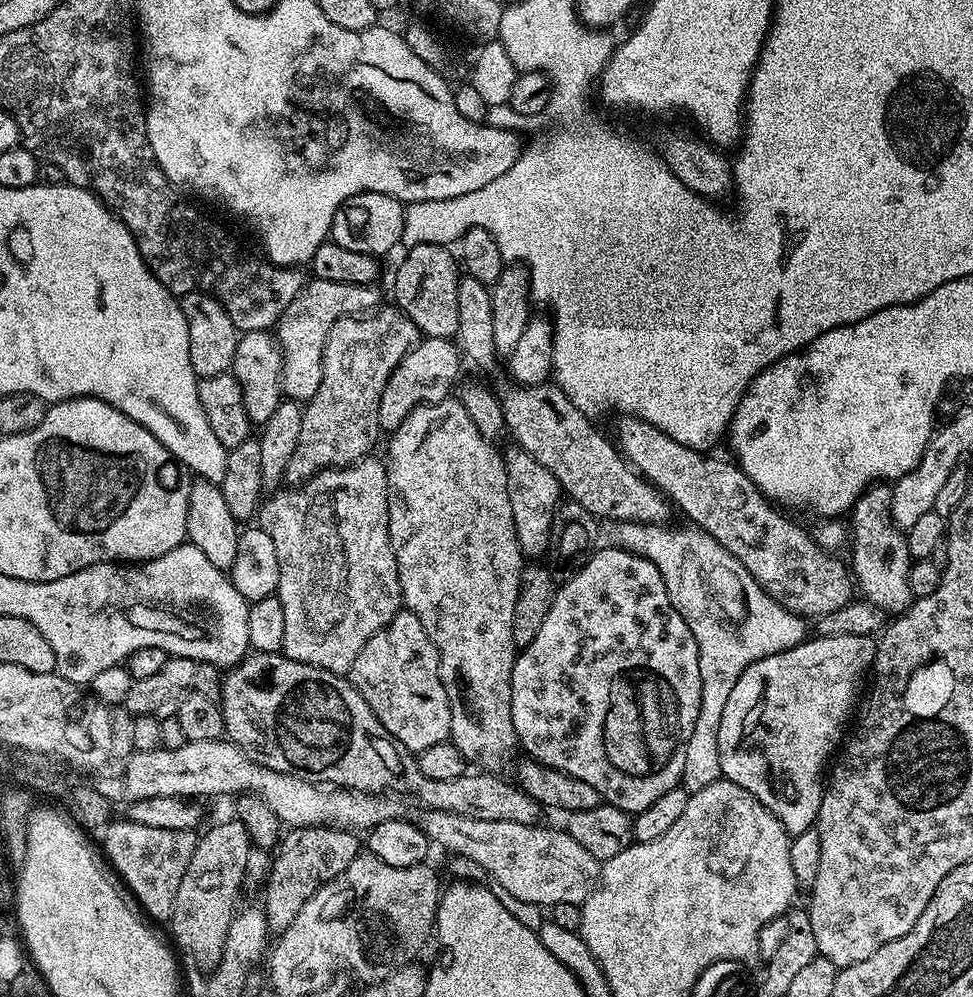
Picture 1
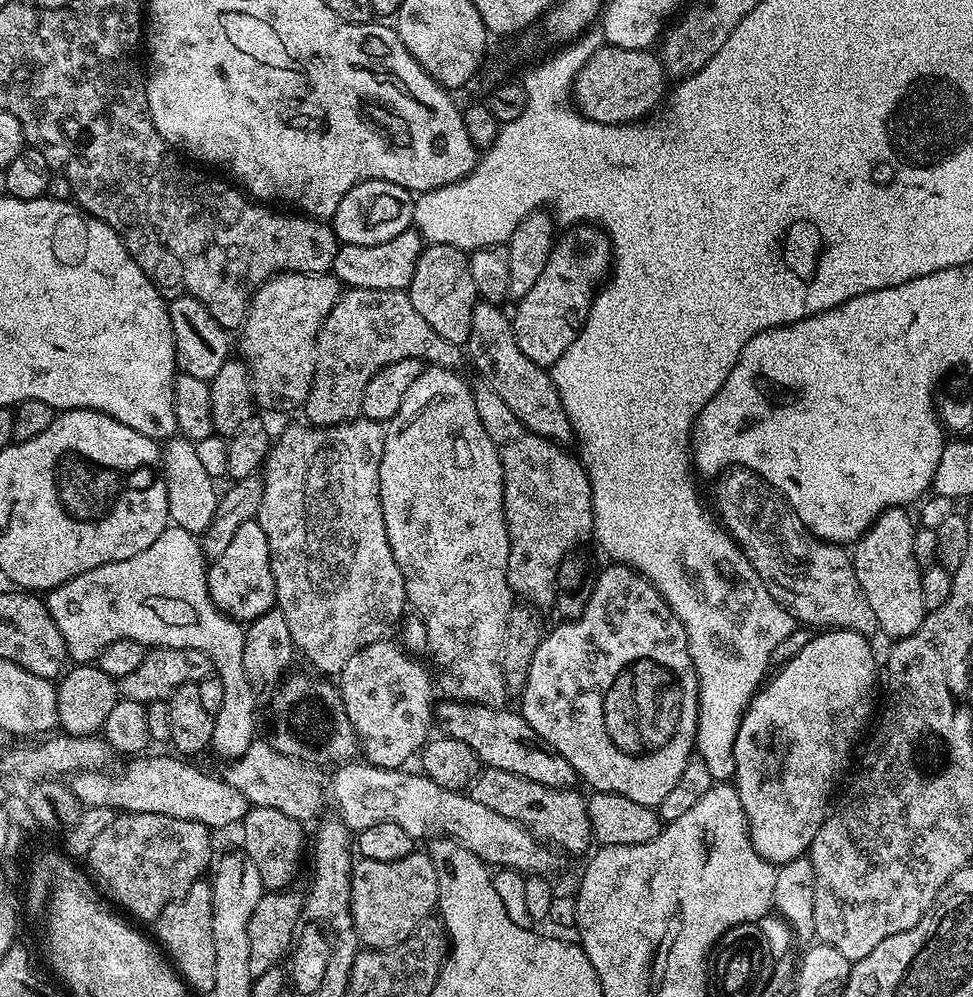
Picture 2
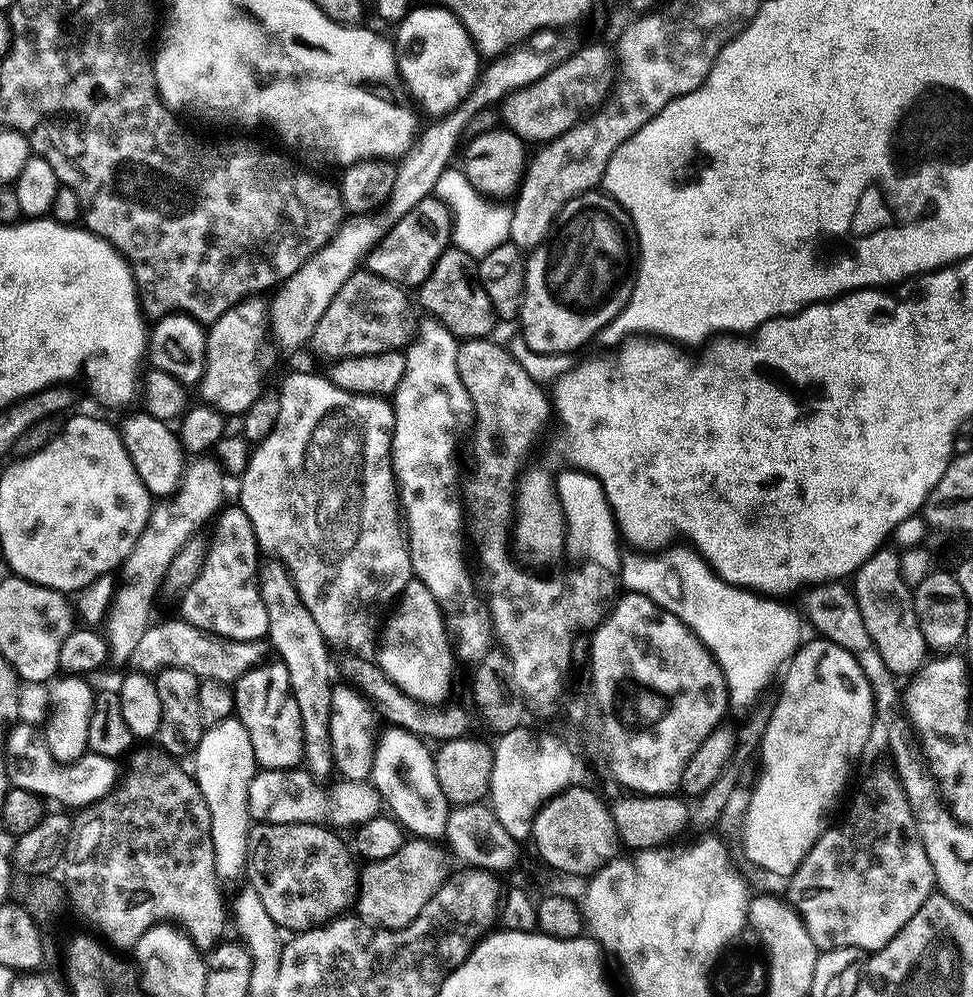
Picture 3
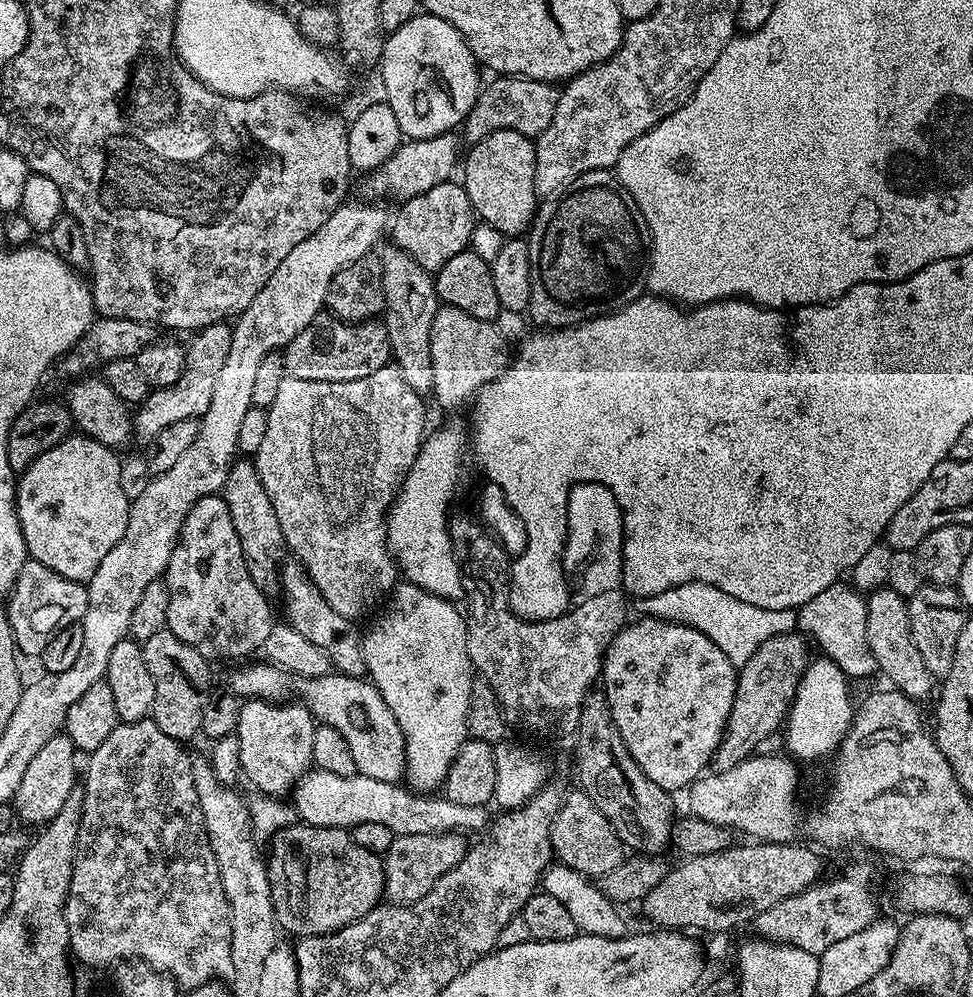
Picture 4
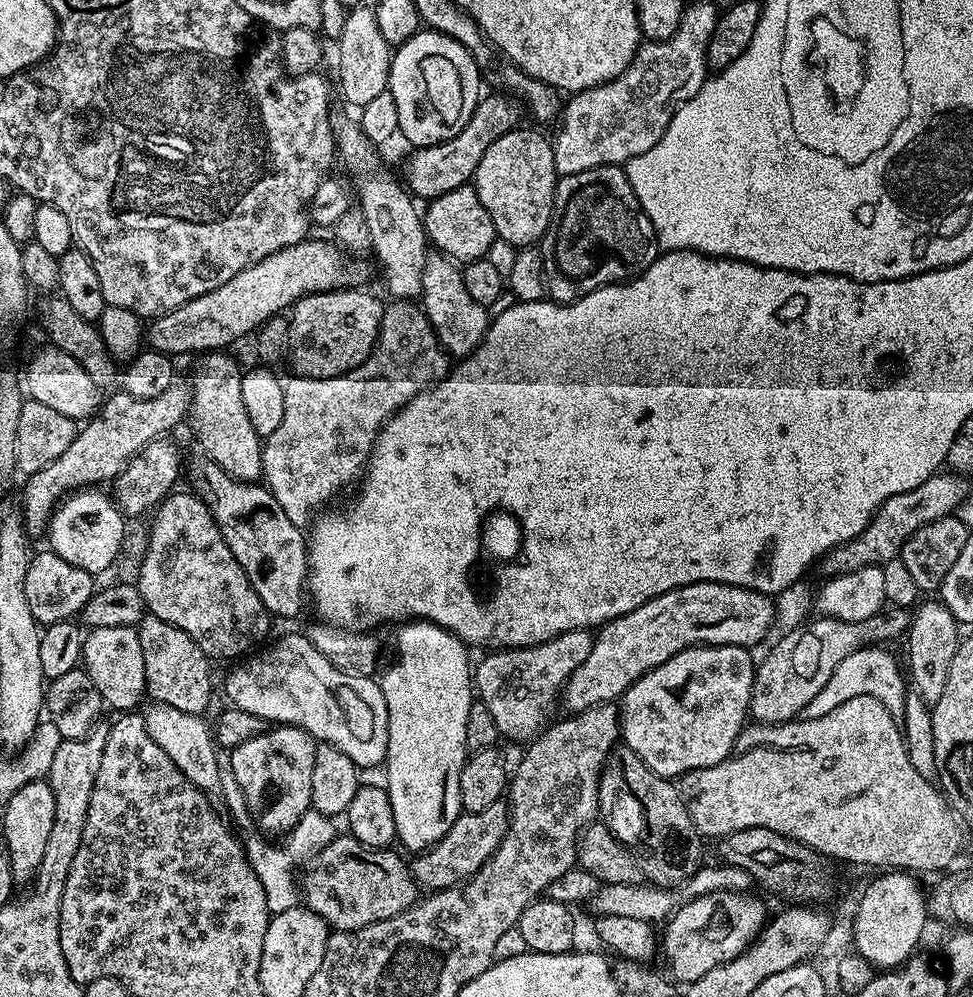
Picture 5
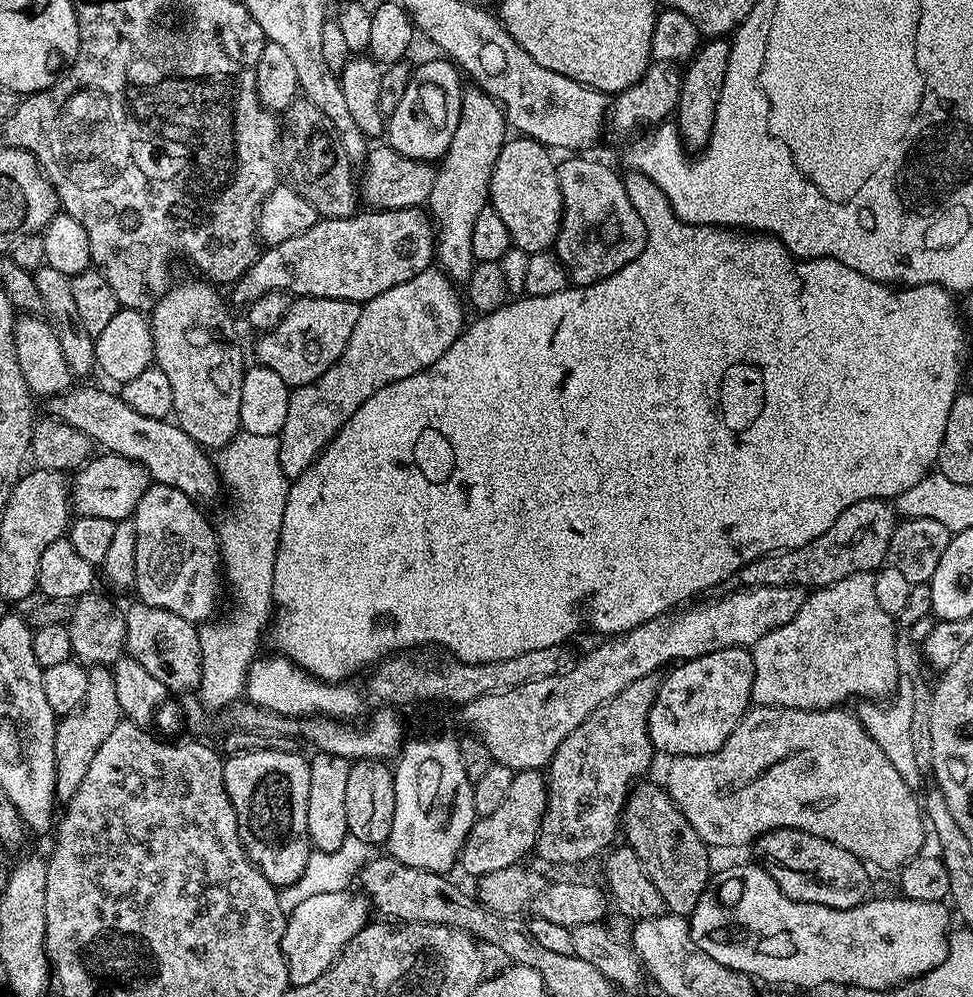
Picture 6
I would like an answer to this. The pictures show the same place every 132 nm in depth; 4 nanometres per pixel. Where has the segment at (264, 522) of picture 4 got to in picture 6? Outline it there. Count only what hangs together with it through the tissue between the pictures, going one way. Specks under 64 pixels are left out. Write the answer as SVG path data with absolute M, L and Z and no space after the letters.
M197 281L169 287L163 298L151 308L150 323L156 351L154 364L164 371L166 378L170 378L170 390L174 390L172 411L175 423L205 449L219 450L241 431L240 407L246 363L239 346L231 344L232 316L218 294L219 289L207 281Z

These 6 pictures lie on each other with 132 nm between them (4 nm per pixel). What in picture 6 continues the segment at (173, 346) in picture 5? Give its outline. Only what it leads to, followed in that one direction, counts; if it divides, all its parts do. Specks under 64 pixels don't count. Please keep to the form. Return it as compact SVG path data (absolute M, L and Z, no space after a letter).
M423 207L385 208L383 210L357 211L346 218L317 219L310 230L286 242L265 247L257 255L251 268L236 281L231 289L236 300L251 302L267 292L286 292L293 297L313 296L314 298L334 298L335 300L372 300L384 290L399 283L409 282L410 278L422 274L433 263L436 247L434 221Z

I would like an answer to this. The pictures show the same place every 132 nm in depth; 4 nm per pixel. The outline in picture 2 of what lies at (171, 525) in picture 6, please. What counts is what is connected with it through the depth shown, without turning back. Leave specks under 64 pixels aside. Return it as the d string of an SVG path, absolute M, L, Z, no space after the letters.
M259 519L238 526L238 531L234 534L230 546L226 546L225 552L217 560L211 561L208 570L208 589L221 612L226 612L232 619L241 622L258 618L269 612L270 609L277 607L276 583L274 574L270 570L270 546L266 542L266 530L262 530Z

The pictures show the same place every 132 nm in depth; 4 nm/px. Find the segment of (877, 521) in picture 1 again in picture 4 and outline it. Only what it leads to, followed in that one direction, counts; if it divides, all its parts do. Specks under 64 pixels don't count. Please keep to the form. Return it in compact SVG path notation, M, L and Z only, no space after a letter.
M890 587L877 588L867 593L866 601L868 613L866 614L866 639L870 646L870 653L874 654L879 668L879 675L888 676L888 680L895 691L906 698L923 702L932 692L934 677L922 662L922 654L918 654L918 646L914 646L914 638L910 634L910 614L908 601L899 596Z

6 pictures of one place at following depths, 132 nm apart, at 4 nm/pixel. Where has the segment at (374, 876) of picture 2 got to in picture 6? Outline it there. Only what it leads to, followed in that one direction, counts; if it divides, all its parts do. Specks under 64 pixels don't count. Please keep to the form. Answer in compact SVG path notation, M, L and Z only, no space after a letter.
M535 768L516 773L502 806L498 806L494 814L479 817L470 830L460 851L459 867L464 867L465 874L471 878L479 878L494 874L494 870L506 870L506 866L521 863L525 859L523 856L536 847L540 823L547 808L548 782L545 773Z

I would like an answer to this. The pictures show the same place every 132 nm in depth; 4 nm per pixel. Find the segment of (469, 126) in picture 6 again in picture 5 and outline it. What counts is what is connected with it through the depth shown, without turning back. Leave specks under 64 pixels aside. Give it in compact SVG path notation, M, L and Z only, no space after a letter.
M439 250L429 251L424 259L422 290L418 300L425 318L434 330L436 341L449 357L463 358L470 355L488 333L489 309L483 304L474 302L474 298L470 298L470 293L466 291L461 265Z

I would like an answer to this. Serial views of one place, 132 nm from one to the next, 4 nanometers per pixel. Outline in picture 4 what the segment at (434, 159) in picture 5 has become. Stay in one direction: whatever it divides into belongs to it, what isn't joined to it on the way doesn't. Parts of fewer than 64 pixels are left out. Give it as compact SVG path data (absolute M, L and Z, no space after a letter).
M500 76L485 83L476 97L470 114L464 119L462 136L469 145L477 144L482 138L498 130L518 130L518 134L533 138L542 134L554 118L560 92L556 84L547 84L541 80L531 80L525 76Z

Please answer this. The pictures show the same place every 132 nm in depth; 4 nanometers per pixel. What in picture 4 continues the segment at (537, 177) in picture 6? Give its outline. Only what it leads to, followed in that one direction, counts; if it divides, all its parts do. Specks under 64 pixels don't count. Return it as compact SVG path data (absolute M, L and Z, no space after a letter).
M498 130L471 145L463 157L462 183L473 212L487 227L498 230L506 238L527 233L536 215L538 197L534 184L535 161L533 137L518 134L518 130Z

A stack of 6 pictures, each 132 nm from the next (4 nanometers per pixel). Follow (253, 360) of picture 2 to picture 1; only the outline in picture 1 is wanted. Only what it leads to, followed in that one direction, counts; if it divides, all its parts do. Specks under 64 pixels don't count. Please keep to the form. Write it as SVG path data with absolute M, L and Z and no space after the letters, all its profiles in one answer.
M309 279L304 289L286 306L286 310L276 323L274 335L280 346L280 387L283 395L289 400L306 402L318 394L318 382L322 382L322 354L326 346L326 334L330 334L330 326L343 316L367 314L381 303L379 287L371 284L343 284L329 280Z

